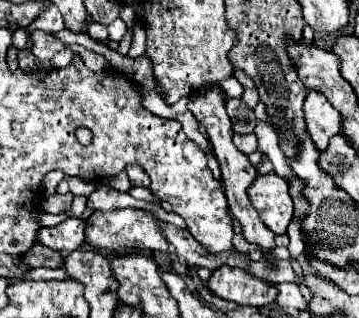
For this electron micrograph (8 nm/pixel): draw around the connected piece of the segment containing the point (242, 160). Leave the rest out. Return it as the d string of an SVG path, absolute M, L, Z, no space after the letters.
M203 87L203 91L197 91L195 95L191 95L191 101L189 101L189 111L197 117L197 121L205 127L207 135L209 135L209 141L213 145L213 153L215 153L215 159L219 161L219 167L221 167L221 179L223 179L223 189L225 189L225 197L229 201L229 209L231 209L231 215L241 223L243 227L243 237L249 241L249 243L257 243L261 245L261 251L263 251L263 259L275 259L271 255L271 249L275 247L275 233L267 231L265 223L259 219L255 207L251 205L249 197L247 197L247 189L249 185L253 183L253 179L257 177L257 171L255 167L251 165L249 157L245 153L241 153L235 143L233 143L233 129L231 129L231 119L225 111L225 95L219 87Z

